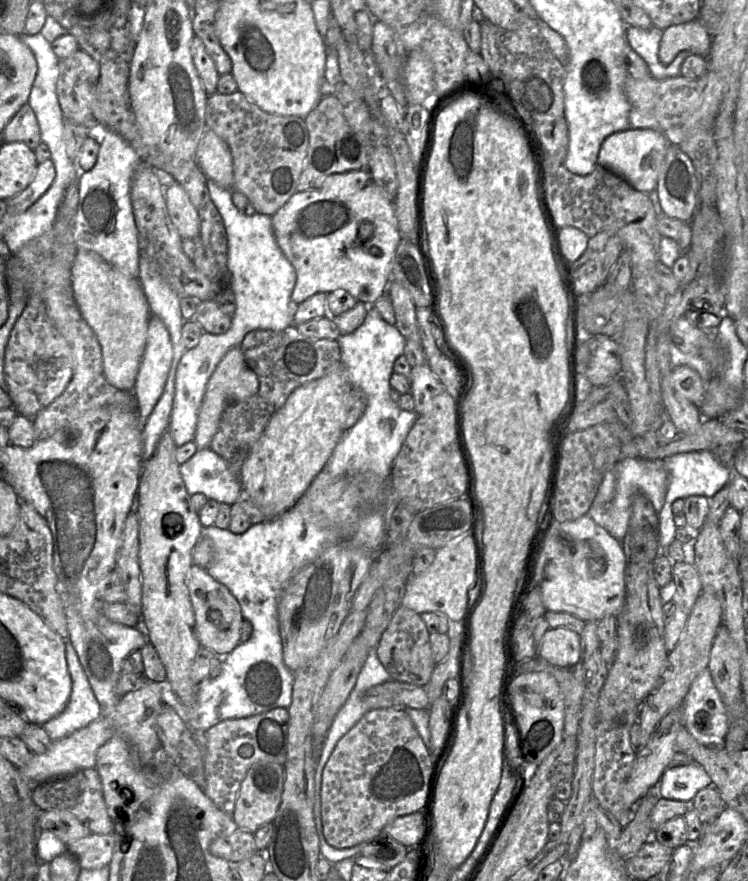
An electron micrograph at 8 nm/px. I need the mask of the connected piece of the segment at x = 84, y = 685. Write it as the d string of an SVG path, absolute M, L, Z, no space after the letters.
M65 638L65 640L66 660L72 681L72 690L65 709L42 725L53 741L72 734L102 715L102 708L93 693L77 652L70 638Z

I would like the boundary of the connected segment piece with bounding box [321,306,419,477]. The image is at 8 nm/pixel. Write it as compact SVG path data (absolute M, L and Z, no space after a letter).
M369 306L363 324L354 332L340 335L338 338L341 362L344 365L350 385L360 389L366 397L366 408L357 423L345 431L335 447L330 459L322 471L327 471L332 477L342 477L358 472L373 472L377 475L388 476L392 473L393 462L418 418L415 410L401 409L390 397L390 377L395 360L403 355L406 339L395 325L385 322L372 306Z

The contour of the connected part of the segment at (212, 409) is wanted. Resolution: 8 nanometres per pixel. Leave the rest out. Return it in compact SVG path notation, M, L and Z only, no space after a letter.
M240 346L230 349L222 358L210 377L200 406L194 442L201 448L210 448L224 409L234 401L245 400L257 393L259 380L256 373L247 365Z

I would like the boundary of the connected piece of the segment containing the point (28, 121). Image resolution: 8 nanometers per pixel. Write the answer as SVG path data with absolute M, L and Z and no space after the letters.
M29 103L24 104L5 126L4 142L22 142L35 150L42 142L40 128Z

